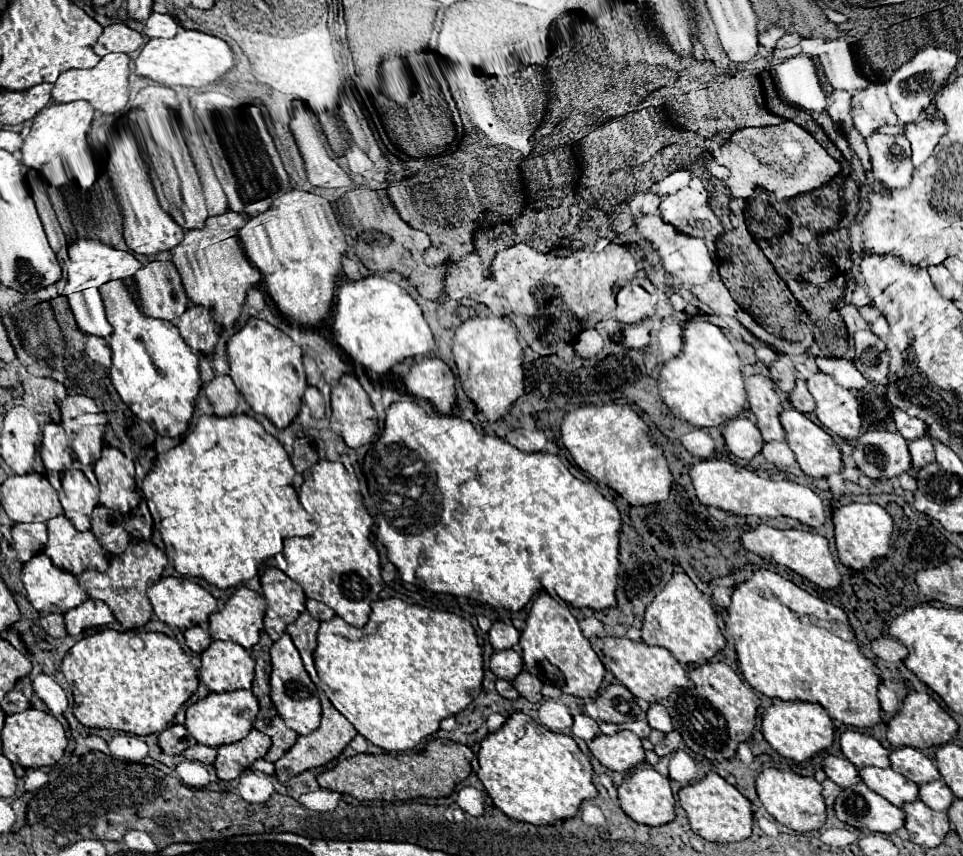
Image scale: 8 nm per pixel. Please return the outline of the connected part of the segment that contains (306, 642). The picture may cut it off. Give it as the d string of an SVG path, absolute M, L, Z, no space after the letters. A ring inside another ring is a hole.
M302 613L294 623L288 625L288 633L300 651L300 657L304 663L307 673L310 675L314 684L323 684L317 674L314 665L314 651L316 651L316 633L318 633L320 623L310 617L308 613Z

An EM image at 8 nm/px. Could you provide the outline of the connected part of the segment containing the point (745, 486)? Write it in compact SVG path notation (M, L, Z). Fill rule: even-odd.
M704 459L690 469L690 477L696 489L696 497L704 505L712 505L736 515L758 515L758 517L792 517L808 527L820 527L824 523L822 499L808 487L789 480L773 480L756 475L756 472L740 465Z

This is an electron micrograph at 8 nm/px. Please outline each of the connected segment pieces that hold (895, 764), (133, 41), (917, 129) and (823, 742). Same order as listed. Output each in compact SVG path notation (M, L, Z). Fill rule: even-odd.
M914 747L896 749L890 753L890 761L894 771L902 773L904 777L908 777L918 785L940 779L940 771L936 769L934 761L928 755L924 755L920 749L914 749Z
M116 23L110 27L104 27L104 33L100 35L100 39L96 41L96 45L92 47L96 55L104 57L112 51L120 51L120 53L132 53L136 49L140 49L144 45L144 37L126 27L124 23Z
M920 121L920 123L914 123L908 127L906 137L910 139L912 163L916 167L920 167L928 159L928 155L936 147L940 135L944 135L944 131L946 131L946 125L942 121Z
M774 703L764 715L762 715L762 733L764 739L770 743L774 751L778 751L780 757L804 765L810 763L818 753L826 751L834 741L834 723L828 717L826 709L818 703Z

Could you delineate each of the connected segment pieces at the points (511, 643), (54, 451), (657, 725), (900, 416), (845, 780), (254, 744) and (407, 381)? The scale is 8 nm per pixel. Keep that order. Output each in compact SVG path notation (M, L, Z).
M496 621L490 629L490 643L494 649L502 651L502 649L512 649L518 645L518 639L520 639L520 633L512 627L512 625L506 625L502 621Z
M48 423L44 427L44 439L42 439L42 447L40 447L40 457L42 463L48 471L66 471L72 467L74 459L72 459L72 449L68 445L66 433L62 429L62 425L58 423Z
M660 703L650 705L650 709L648 709L648 723L650 723L652 729L658 729L658 731L662 731L662 733L672 733L672 731L674 731L666 707L660 705Z
M900 409L894 411L894 421L896 421L896 427L898 427L900 435L906 441L916 441L916 439L922 439L926 435L926 425L920 419L910 417L908 413L904 413Z
M828 757L824 761L824 771L826 771L828 779L840 787L852 787L852 783L860 781L860 771L848 759Z
M252 729L242 741L218 747L218 757L214 761L216 775L224 781L238 779L256 759L266 757L270 745L268 735Z
M426 357L412 365L402 381L410 395L430 401L442 415L448 415L456 403L454 373L438 357Z

